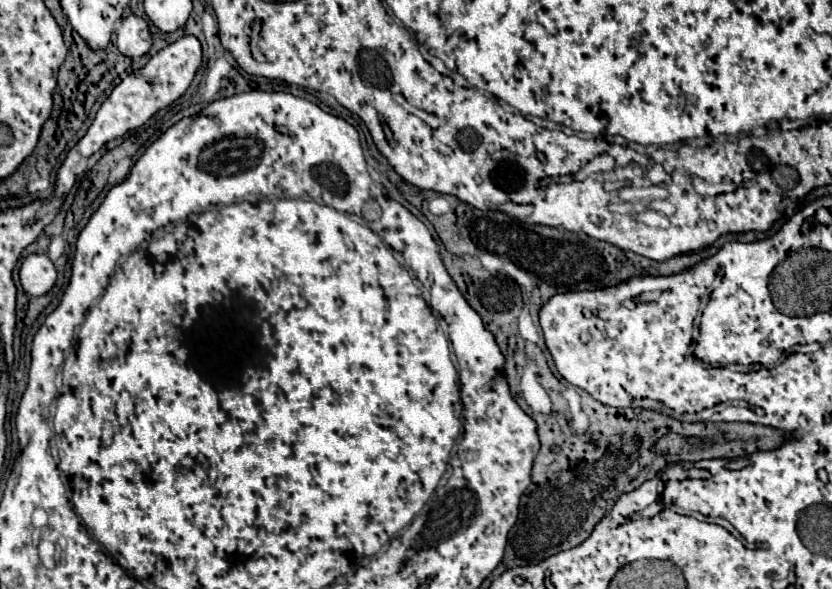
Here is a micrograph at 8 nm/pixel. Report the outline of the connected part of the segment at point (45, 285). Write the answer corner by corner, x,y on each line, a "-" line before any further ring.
28,255
20,267
20,281
26,293
46,295
56,283
56,269
46,255

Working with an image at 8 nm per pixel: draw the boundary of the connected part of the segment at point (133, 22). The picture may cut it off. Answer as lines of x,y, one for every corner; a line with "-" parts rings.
130,15
122,19
122,25
118,29
118,41
116,47
126,57
142,57
150,51
152,45
152,33
148,29
148,23
138,17

